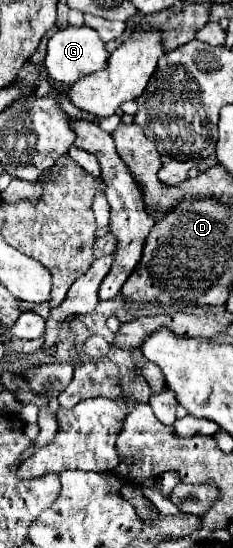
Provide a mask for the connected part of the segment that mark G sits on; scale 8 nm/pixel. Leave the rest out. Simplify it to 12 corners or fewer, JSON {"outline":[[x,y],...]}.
{"outline":[[87,25],[49,39],[45,67],[73,85],[105,69],[109,53]]}

